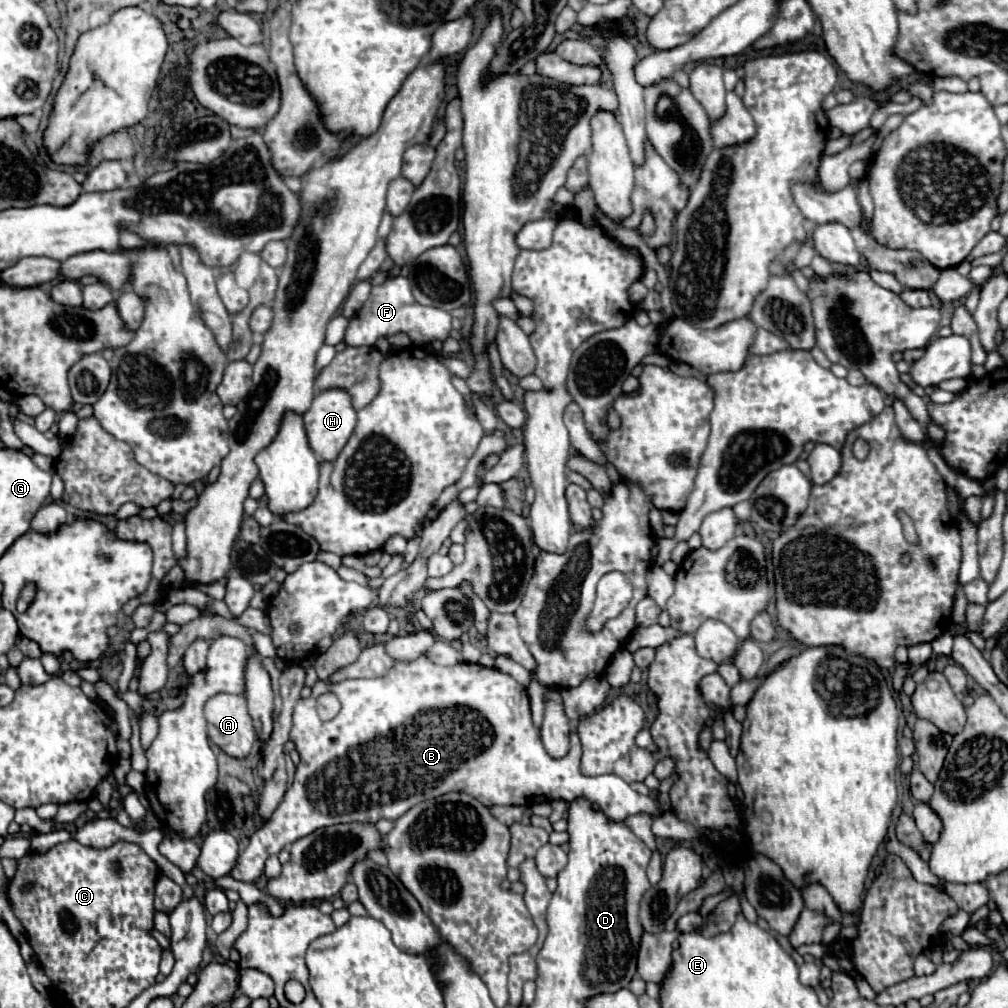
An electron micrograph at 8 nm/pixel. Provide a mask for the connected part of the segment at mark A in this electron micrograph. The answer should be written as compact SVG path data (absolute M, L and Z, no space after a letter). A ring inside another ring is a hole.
M216 694L204 708L208 738L228 756L246 758L258 740L242 694Z

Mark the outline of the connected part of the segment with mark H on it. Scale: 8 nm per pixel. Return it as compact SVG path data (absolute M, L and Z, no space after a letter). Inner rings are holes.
M326 388L314 396L312 406L304 412L304 426L310 440L312 450L320 456L320 460L334 460L356 426L356 408L352 406L352 396L344 388Z

